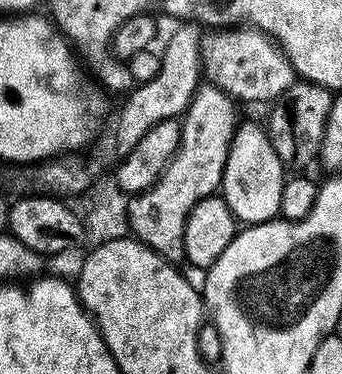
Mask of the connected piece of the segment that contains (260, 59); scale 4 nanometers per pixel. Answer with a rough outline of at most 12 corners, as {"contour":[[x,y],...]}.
{"contour":[[254,29],[199,41],[206,82],[270,104],[297,82],[283,48]]}

